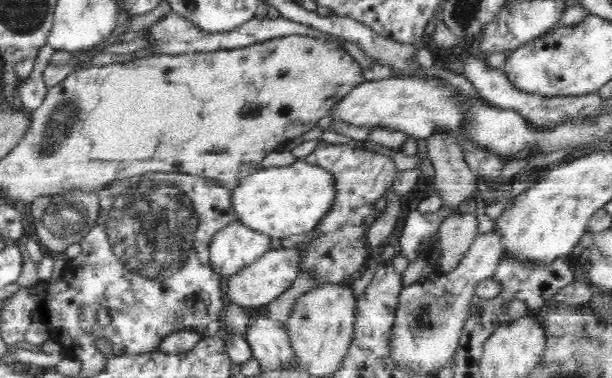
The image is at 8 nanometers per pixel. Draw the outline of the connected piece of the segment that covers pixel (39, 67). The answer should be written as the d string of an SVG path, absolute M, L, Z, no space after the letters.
M48 46L40 50L40 56L34 61L34 66L28 77L16 86L18 98L22 101L23 109L35 112L46 99L49 88L46 83L46 68L52 60L54 50Z

